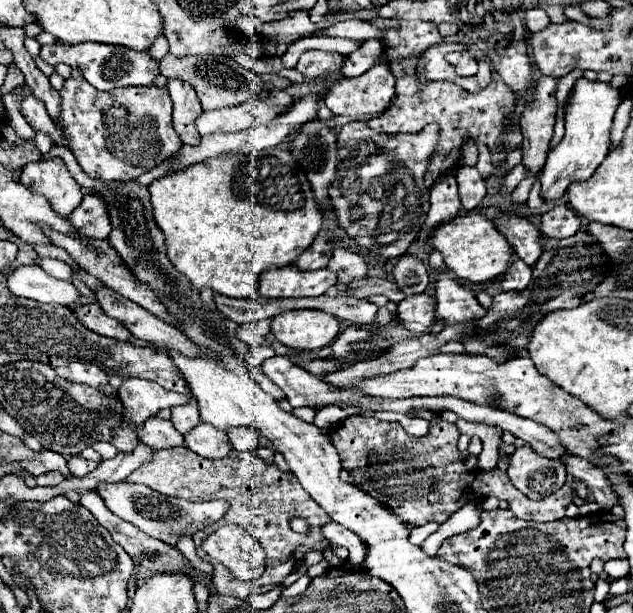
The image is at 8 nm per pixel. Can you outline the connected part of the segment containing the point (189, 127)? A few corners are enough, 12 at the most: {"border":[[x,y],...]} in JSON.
{"border":[[168,80],[174,130],[182,144],[196,146],[194,120],[202,114],[192,86]]}

